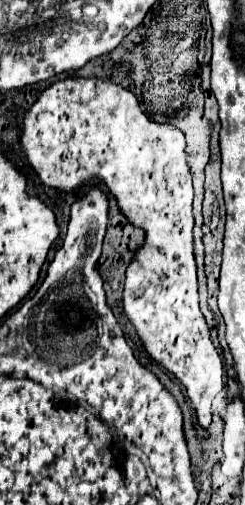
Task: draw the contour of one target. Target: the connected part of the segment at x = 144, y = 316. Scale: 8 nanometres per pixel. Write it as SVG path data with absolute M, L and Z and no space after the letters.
M62 79L52 83L50 87L46 87L40 97L36 99L34 105L30 105L22 117L22 121L18 123L18 141L22 145L22 151L28 159L28 165L34 169L34 173L40 177L42 185L58 189L58 191L66 191L66 193L74 193L78 189L82 189L88 181L96 181L96 183L104 183L108 193L118 201L118 209L120 213L138 229L142 229L146 233L144 243L134 251L132 259L130 259L130 267L126 269L126 283L124 283L124 293L122 293L122 307L126 317L130 319L130 323L134 325L144 349L148 351L148 355L160 365L164 367L168 373L172 373L184 387L186 387L186 395L190 399L190 403L196 409L196 417L202 429L206 429L210 425L210 417L212 417L212 399L224 389L224 359L220 355L220 351L214 347L212 339L210 339L210 327L198 307L198 283L196 283L196 263L194 263L194 247L192 247L192 227L194 227L194 219L192 219L192 175L186 163L186 141L184 141L184 133L180 129L176 129L174 125L168 123L158 123L154 119L150 119L146 115L146 111L142 109L140 101L136 99L136 95L112 81L102 81L102 79Z

